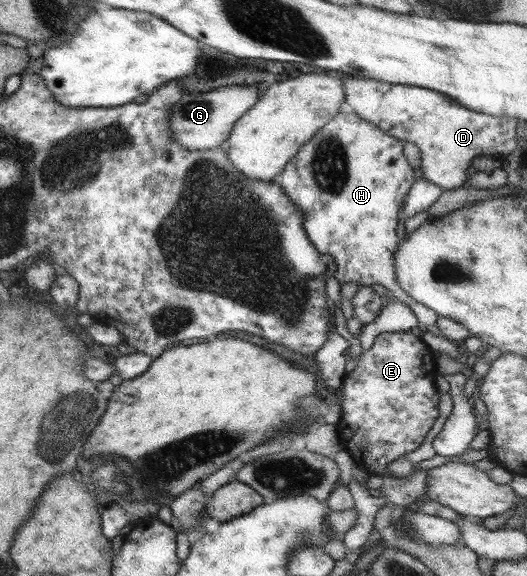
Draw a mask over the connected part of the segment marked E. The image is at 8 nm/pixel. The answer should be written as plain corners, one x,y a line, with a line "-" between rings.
409,331
380,333
366,351
357,354
359,355
359,357
357,357
357,361
350,365
344,381
342,382
343,400
342,407
340,407
342,409
342,413
337,427
337,432
339,433
339,438
343,443
344,449
351,455
351,458
356,465
363,465
370,475
390,476
390,473
386,470
387,464
395,459
398,460
400,456
404,456
408,452
417,449
422,444
427,432
431,429
434,419
438,417
439,392
435,388
434,384
435,378
439,375
437,371
436,354
432,351
432,349
428,348
421,339
411,335

